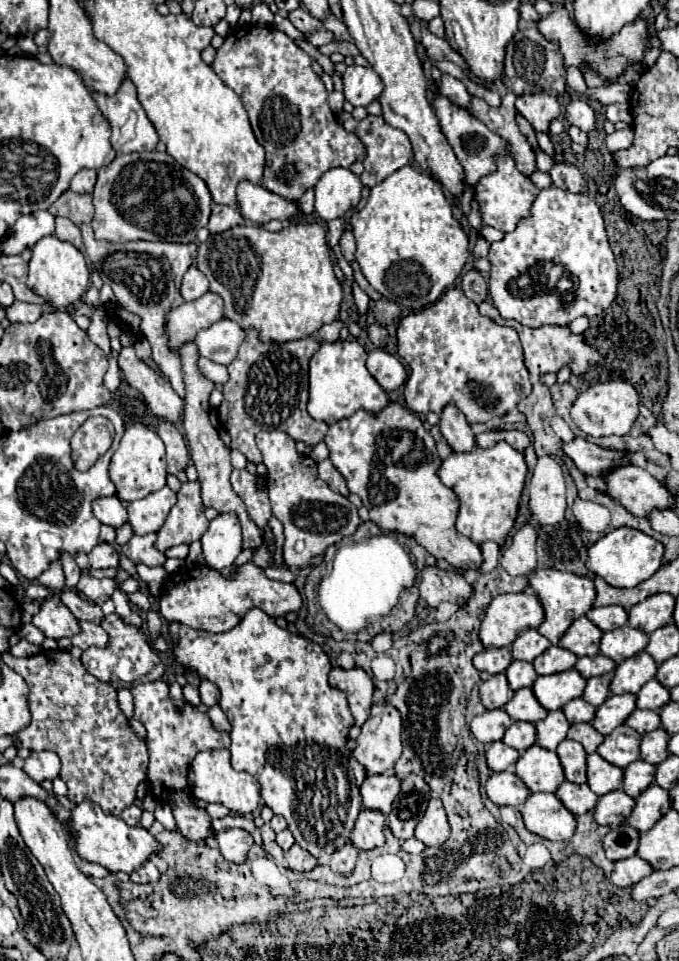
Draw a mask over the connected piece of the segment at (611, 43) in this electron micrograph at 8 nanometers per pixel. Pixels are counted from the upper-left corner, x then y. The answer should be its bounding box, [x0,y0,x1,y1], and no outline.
[536,7,658,79]

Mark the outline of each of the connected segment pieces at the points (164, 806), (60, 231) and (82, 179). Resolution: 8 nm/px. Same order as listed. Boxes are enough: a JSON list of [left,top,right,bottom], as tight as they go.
[[154,803,176,831],[56,217,84,251],[70,169,96,193]]

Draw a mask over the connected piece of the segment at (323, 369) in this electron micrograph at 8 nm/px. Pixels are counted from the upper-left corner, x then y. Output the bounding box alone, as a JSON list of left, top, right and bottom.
[308,341,390,425]

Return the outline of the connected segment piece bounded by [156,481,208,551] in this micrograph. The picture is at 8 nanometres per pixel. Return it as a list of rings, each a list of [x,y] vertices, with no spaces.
[[[186,481],[178,491],[178,501],[172,507],[164,527],[158,531],[156,549],[166,551],[172,545],[198,541],[208,529],[208,519],[204,517],[204,505],[200,497],[200,481]]]

